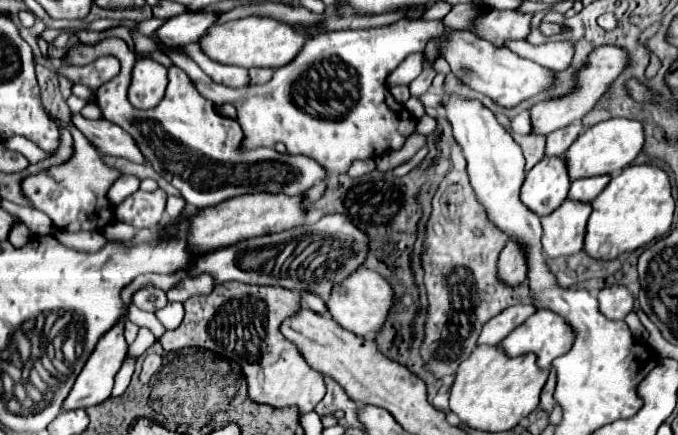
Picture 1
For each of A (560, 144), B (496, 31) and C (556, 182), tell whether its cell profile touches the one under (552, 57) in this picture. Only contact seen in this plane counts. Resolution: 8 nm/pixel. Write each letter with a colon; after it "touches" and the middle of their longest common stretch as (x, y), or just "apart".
A: apart
B: touches (512, 39)
C: apart

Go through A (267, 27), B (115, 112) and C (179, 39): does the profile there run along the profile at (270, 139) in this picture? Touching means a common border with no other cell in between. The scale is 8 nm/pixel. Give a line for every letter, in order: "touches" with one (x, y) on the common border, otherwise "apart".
A: touches (295, 58)
B: touches (194, 85)
C: touches (164, 41)

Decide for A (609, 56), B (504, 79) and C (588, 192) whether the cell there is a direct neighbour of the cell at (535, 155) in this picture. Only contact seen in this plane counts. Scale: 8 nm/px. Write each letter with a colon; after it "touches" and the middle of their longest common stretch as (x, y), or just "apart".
A: touches (539, 133)
B: apart
C: apart

